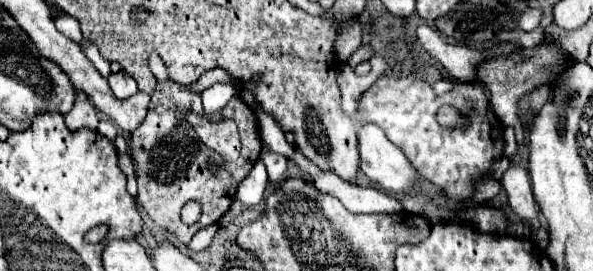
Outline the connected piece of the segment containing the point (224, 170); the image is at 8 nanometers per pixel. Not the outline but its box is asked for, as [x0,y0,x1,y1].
[131,51,261,243]

